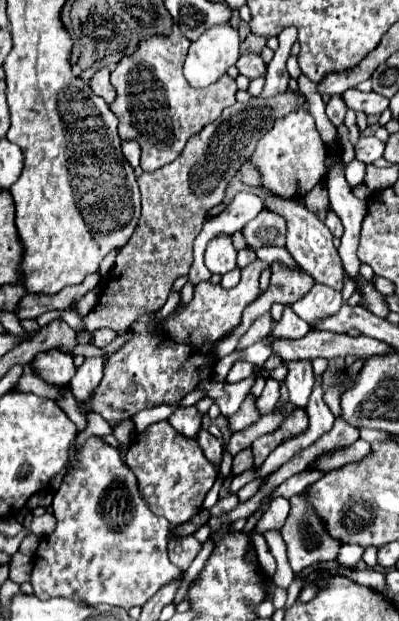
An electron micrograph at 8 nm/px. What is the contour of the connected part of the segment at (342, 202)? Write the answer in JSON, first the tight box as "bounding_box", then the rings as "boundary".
{"bounding_box":[325,155,367,279],"boundary":[[[339,155],[333,157],[333,165],[325,177],[325,183],[327,183],[331,209],[339,215],[345,227],[345,233],[339,245],[339,257],[343,259],[345,273],[355,279],[355,275],[359,273],[359,263],[361,263],[355,251],[359,245],[359,231],[361,231],[361,221],[365,217],[367,205],[361,203],[357,197],[353,197],[351,187],[345,179],[345,165],[341,165]]]}

